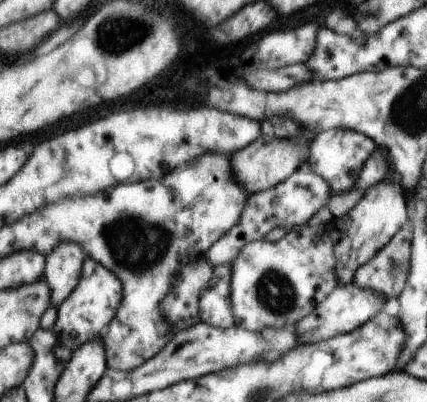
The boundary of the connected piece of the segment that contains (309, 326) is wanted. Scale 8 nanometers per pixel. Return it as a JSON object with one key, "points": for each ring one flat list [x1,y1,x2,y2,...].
{"points":[[353,283,343,286,336,285,334,291,330,292,314,311,304,316,302,320,297,321,292,327,300,344,319,342,359,328,360,325,370,320,376,312,382,310,385,302,386,300,381,294,362,290]]}

